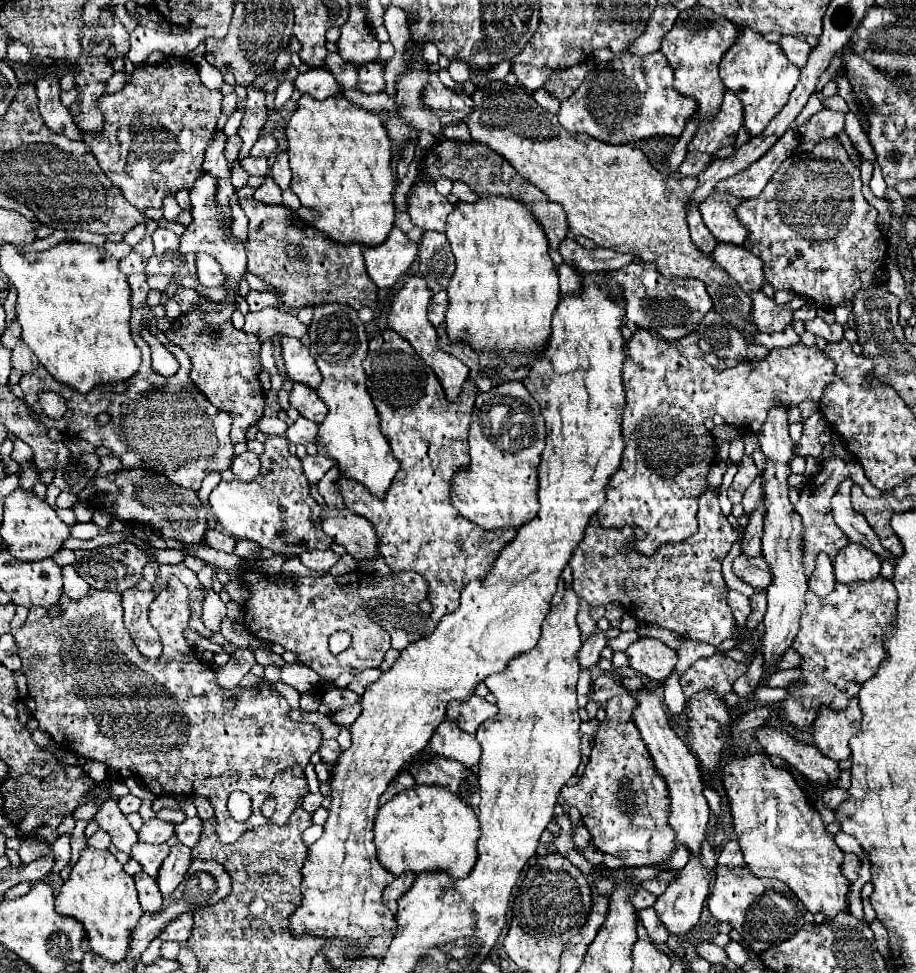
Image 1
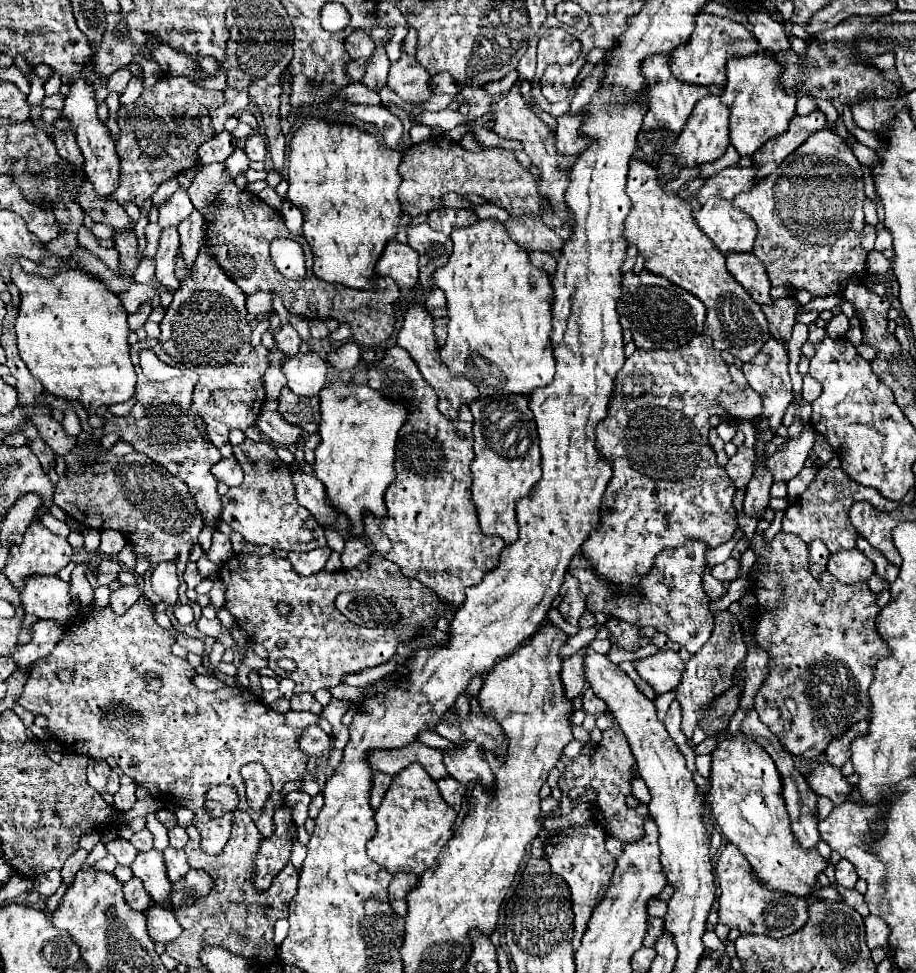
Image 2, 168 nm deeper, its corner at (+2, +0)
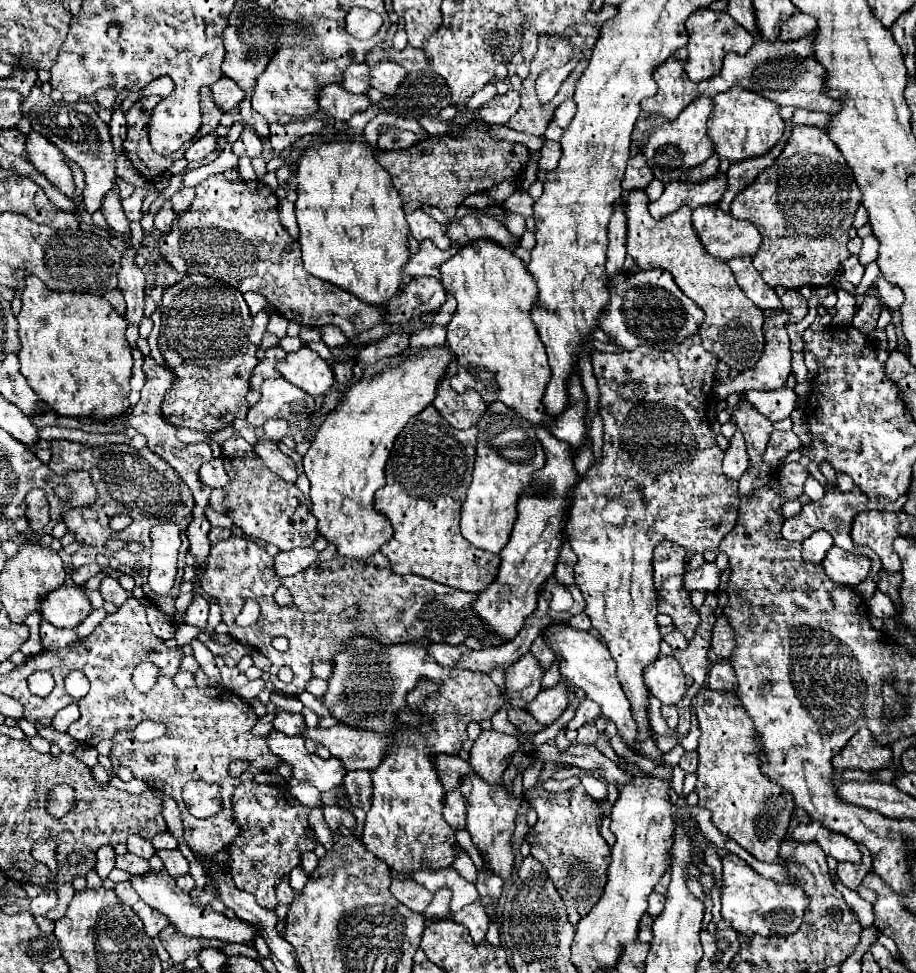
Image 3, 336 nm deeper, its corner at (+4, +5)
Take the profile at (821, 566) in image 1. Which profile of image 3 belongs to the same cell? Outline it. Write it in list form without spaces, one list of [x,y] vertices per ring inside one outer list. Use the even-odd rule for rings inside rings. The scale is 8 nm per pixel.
[[[817,530],[803,542],[803,560],[813,562],[813,564],[821,564],[831,546],[833,546],[831,534],[825,530]]]

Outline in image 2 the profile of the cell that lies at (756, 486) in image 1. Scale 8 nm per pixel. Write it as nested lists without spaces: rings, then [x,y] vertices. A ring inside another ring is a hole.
[[[807,427],[799,437],[793,437],[785,445],[785,449],[773,453],[763,463],[763,469],[767,469],[772,474],[774,482],[779,482],[781,479],[783,481],[793,479],[803,469],[803,463],[809,457],[809,451],[813,447],[813,439],[815,439],[815,431]],[[777,457],[783,457],[783,461]]]

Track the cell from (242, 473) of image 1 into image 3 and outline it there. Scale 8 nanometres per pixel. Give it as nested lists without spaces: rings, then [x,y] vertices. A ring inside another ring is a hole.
[[[213,458],[211,462],[207,462],[199,468],[199,480],[209,488],[221,488],[229,482],[227,472],[223,468],[223,462],[219,458]]]

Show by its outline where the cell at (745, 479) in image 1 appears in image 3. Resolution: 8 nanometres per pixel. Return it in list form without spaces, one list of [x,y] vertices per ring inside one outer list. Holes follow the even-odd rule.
[[[737,430],[733,434],[733,438],[729,440],[729,448],[725,450],[723,474],[733,478],[733,480],[739,480],[745,474],[747,468],[749,468],[749,456],[747,456],[747,450],[745,450],[745,440],[743,440],[741,432]]]

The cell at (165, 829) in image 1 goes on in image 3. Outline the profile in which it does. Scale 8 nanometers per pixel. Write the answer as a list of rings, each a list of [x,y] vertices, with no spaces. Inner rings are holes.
[[[133,834],[133,836],[129,836],[129,840],[127,840],[127,852],[135,854],[135,856],[139,856],[139,858],[149,860],[149,858],[155,854],[155,848],[151,846],[149,840]]]

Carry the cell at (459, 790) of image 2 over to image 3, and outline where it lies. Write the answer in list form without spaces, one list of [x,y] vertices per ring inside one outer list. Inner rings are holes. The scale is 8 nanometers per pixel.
[[[459,790],[449,792],[445,798],[445,808],[443,808],[443,818],[447,820],[449,826],[453,826],[455,830],[463,830],[465,828],[465,798]]]

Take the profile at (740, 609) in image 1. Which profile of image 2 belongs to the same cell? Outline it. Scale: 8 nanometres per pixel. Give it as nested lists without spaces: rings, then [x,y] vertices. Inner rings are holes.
[[[709,567],[705,569],[705,573],[703,573],[703,589],[705,589],[705,593],[713,599],[713,601],[719,601],[719,599],[723,599],[725,597],[725,587],[723,587],[723,583],[721,581],[715,581],[715,577],[711,577],[711,573],[709,573]]]

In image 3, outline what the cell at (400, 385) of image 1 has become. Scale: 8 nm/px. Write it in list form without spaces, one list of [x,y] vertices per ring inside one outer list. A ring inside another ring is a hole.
[[[427,406],[421,414],[413,416],[409,424],[403,428],[403,432],[397,436],[395,446],[391,450],[391,456],[387,460],[385,476],[397,478],[393,484],[385,484],[375,492],[375,510],[389,518],[395,534],[393,540],[381,546],[381,552],[389,558],[391,570],[395,574],[417,574],[429,580],[435,580],[439,584],[459,588],[465,592],[481,592],[485,586],[489,586],[499,572],[499,556],[493,556],[485,550],[473,548],[459,530],[459,512],[461,504],[465,500],[465,492],[469,488],[471,470],[475,464],[475,450],[477,450],[477,430],[475,440],[461,442],[461,432],[447,424],[447,420],[441,418],[441,414],[435,410],[435,406]]]

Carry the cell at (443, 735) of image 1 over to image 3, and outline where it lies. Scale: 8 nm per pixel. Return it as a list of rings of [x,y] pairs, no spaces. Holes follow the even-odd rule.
[[[475,772],[469,774],[461,782],[459,790],[467,800],[467,832],[471,834],[475,848],[479,850],[483,862],[489,864],[489,870],[493,874],[501,876],[503,880],[509,880],[513,864],[515,864],[515,856],[513,856],[513,848],[511,848],[511,836],[515,830],[517,810],[521,810],[521,800],[515,800],[505,788],[489,786]]]

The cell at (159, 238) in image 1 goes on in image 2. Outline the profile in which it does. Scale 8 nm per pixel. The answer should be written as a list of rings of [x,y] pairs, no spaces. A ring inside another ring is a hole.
[[[175,191],[161,207],[159,207],[159,221],[157,225],[161,229],[165,227],[179,227],[179,223],[183,219],[187,219],[191,213],[195,211],[193,203],[189,201],[187,193],[185,191]]]

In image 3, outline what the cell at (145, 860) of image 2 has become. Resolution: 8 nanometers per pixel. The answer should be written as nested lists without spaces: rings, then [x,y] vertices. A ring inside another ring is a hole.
[[[149,872],[145,876],[133,876],[131,884],[135,888],[135,892],[139,894],[139,898],[149,904],[151,908],[159,910],[161,914],[165,914],[169,918],[169,922],[185,936],[195,936],[195,938],[217,938],[223,942],[237,942],[237,944],[249,944],[255,934],[257,934],[257,926],[243,922],[239,918],[227,918],[225,914],[219,914],[211,908],[201,908],[189,894],[185,894],[183,890],[177,888],[175,880],[167,874],[167,872]]]

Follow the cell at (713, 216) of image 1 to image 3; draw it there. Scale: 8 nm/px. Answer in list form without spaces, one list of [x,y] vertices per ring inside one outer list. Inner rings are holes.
[[[717,206],[695,208],[693,228],[703,248],[725,262],[737,256],[755,256],[761,246],[761,234],[751,222],[737,220]]]

